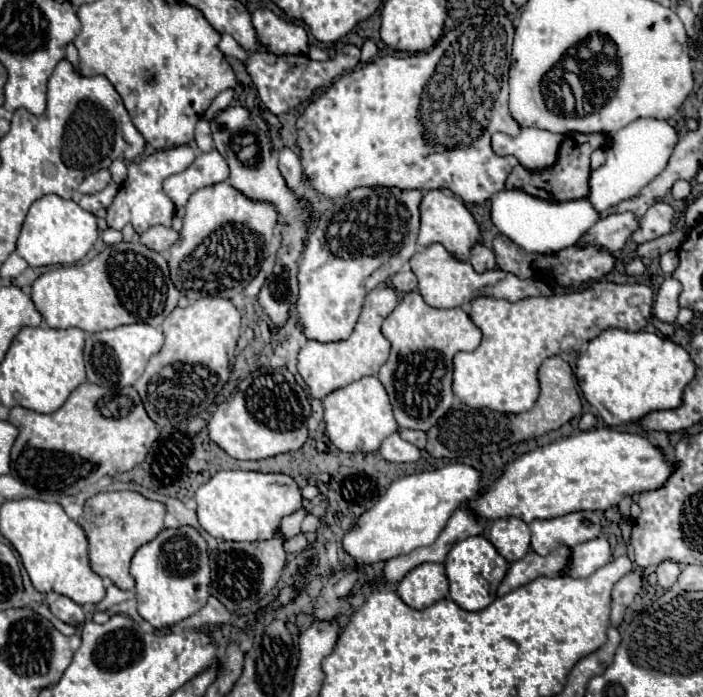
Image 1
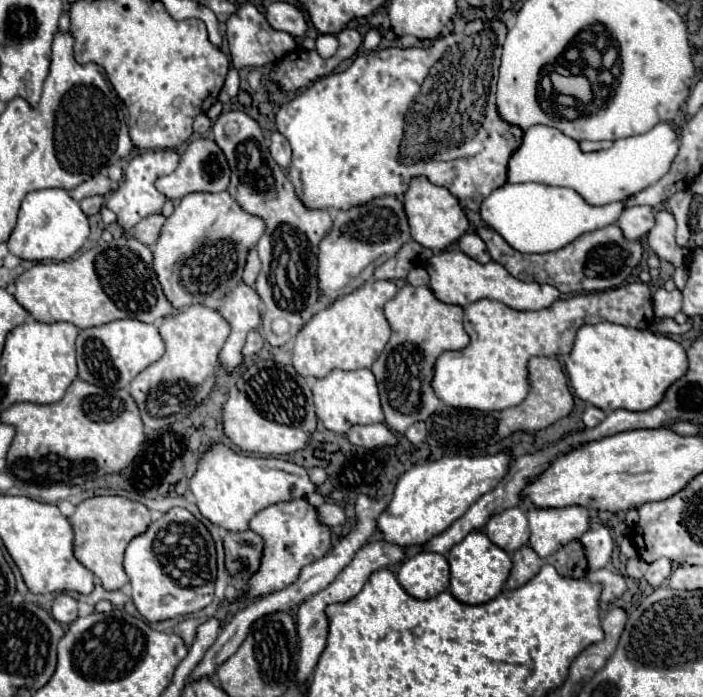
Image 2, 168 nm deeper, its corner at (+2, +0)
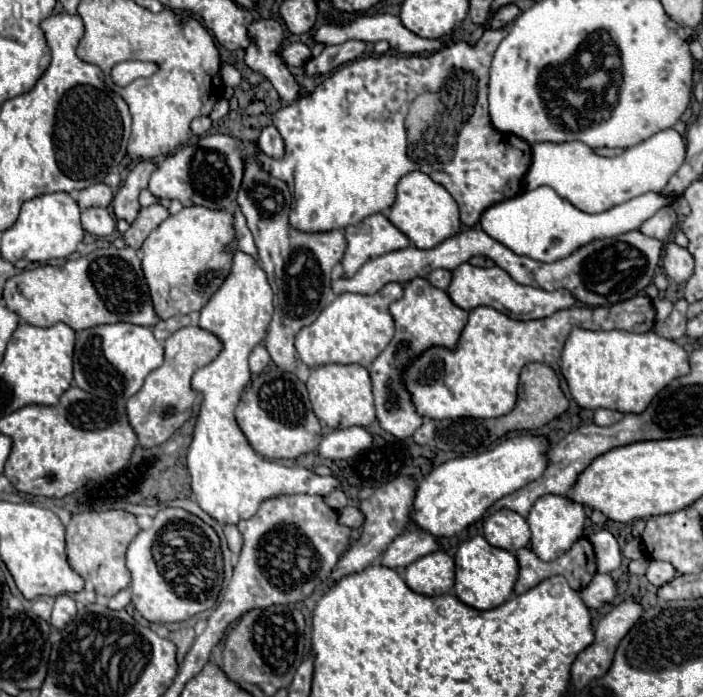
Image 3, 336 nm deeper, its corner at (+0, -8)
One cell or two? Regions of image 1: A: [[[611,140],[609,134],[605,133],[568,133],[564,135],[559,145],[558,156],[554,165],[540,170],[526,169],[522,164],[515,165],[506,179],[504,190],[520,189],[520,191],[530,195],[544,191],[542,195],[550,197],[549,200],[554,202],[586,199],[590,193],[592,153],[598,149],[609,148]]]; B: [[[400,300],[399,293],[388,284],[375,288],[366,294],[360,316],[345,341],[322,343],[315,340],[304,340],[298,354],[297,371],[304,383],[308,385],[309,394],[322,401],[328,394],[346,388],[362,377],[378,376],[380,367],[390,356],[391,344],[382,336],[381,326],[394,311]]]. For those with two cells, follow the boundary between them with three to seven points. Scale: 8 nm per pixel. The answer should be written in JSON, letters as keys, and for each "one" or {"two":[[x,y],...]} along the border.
{"A":"one","B":"one"}

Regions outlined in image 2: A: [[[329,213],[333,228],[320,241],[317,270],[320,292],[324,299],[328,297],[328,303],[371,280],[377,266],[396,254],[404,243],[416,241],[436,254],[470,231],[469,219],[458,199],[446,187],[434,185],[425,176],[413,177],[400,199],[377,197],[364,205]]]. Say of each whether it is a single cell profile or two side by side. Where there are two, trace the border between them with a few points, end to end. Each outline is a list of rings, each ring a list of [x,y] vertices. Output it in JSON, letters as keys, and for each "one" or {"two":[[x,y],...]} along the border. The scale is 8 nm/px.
{"A":{"two":[[401,199],[406,219],[411,239]]}}

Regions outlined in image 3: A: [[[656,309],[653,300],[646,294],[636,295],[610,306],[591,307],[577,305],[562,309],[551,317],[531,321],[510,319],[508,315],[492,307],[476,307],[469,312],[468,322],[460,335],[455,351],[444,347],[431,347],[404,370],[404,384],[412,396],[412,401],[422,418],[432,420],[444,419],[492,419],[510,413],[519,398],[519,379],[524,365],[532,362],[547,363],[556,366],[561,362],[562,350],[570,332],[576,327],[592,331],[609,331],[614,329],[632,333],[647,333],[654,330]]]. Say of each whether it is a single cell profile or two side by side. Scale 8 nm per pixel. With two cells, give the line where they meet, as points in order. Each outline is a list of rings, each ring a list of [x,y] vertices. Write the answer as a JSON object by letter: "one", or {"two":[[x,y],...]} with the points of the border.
{"A":"one"}

